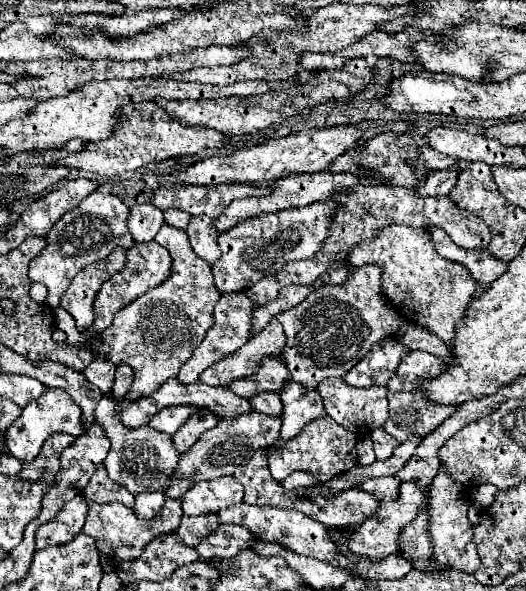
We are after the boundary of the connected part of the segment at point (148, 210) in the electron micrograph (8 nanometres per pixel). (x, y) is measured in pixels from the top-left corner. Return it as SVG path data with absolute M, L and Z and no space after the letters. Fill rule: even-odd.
M151 203L131 207L131 217L127 227L137 243L153 241L161 225L163 225L163 211L159 211Z

